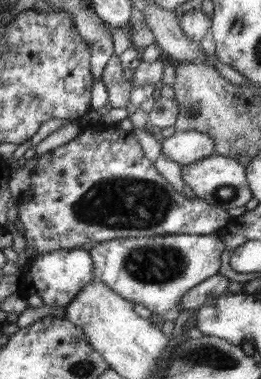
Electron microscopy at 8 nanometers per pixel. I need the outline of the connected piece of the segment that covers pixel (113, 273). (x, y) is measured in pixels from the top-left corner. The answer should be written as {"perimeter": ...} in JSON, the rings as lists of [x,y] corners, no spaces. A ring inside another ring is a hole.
{"perimeter":[[[219,234],[211,235],[166,235],[153,237],[119,238],[108,242],[99,242],[91,250],[94,261],[95,277],[109,284],[121,297],[135,303],[141,303],[151,312],[161,316],[163,323],[175,321],[181,311],[178,303],[183,296],[203,281],[220,273],[222,255],[227,244]]]}

